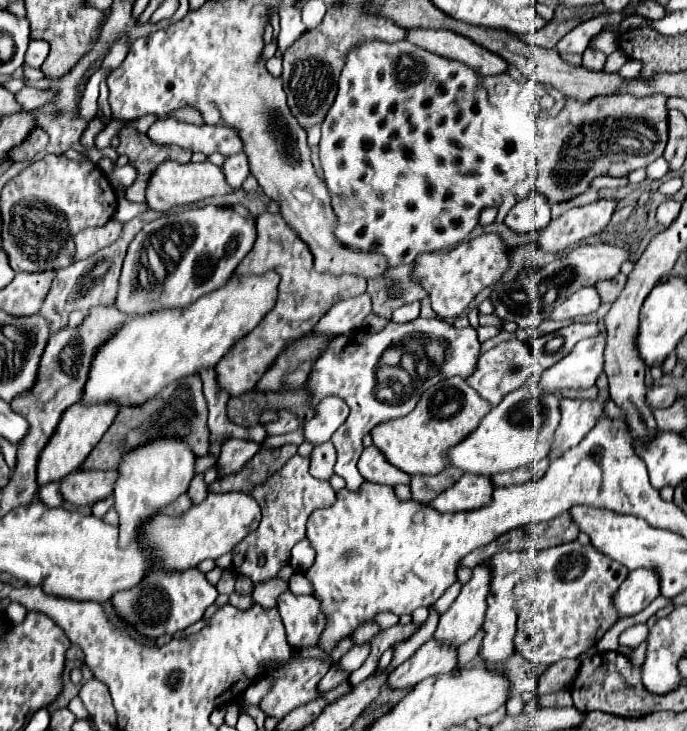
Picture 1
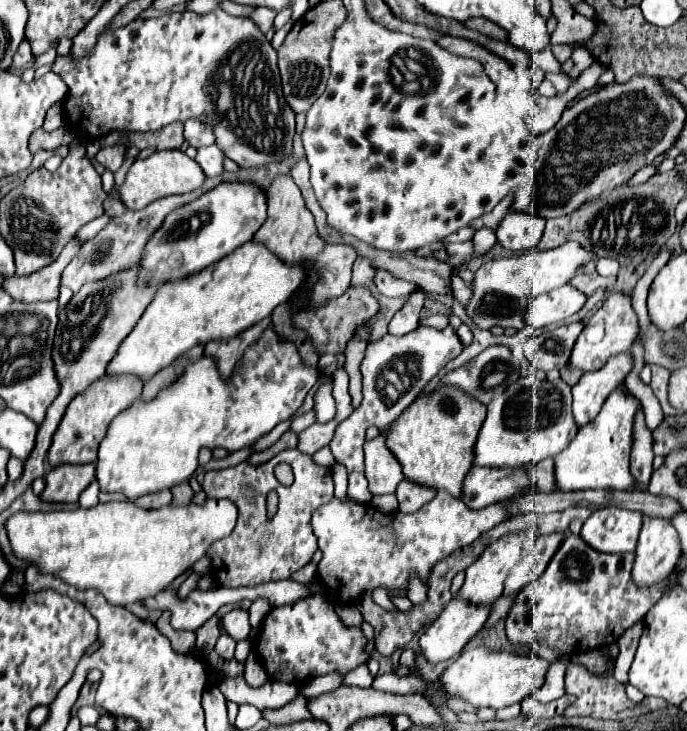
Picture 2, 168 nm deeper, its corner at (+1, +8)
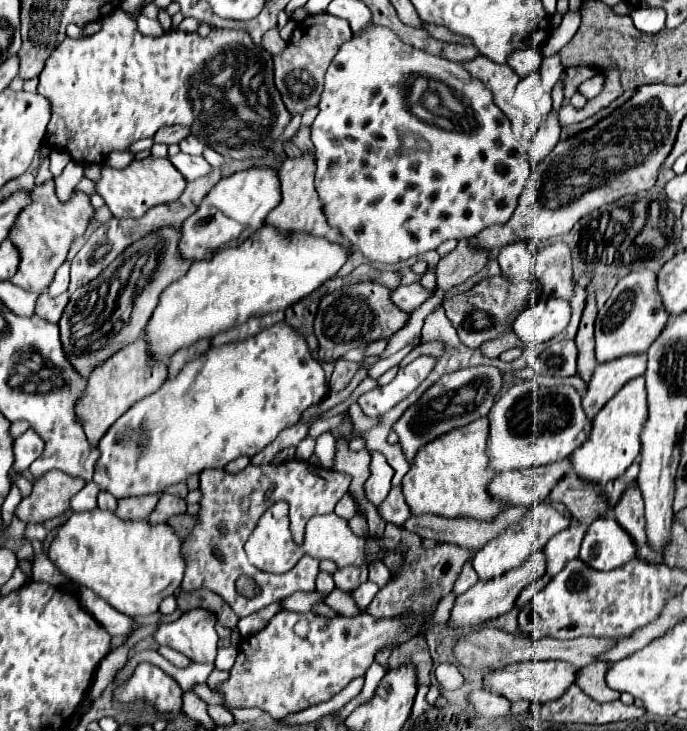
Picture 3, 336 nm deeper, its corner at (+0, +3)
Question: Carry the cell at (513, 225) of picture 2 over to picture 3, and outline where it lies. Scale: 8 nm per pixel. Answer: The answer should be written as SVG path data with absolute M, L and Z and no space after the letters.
M514 242L500 250L498 256L500 264L500 276L504 276L508 282L518 284L522 280L530 280L532 276L532 254L528 250L526 242Z

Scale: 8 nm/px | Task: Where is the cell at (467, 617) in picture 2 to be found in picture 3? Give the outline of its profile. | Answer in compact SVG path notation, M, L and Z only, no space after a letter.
M538 550L534 552L528 560L526 560L520 568L514 568L514 570L508 570L506 574L498 576L498 578L492 578L488 582L478 582L474 584L468 592L460 594L454 602L454 608L452 608L452 614L450 614L450 624L456 626L456 628L462 628L462 626L476 626L476 624L482 624L490 618L496 618L500 614L506 614L514 608L514 602L518 598L518 594L522 592L524 586L528 586L530 582L538 580L544 576L546 572L546 560L544 560L544 550Z

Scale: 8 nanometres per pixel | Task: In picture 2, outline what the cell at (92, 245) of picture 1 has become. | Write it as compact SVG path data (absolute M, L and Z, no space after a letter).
M73 237L67 247L61 251L61 255L55 259L55 263L43 267L43 271L35 271L35 275L23 275L23 277L7 277L3 279L3 289L15 299L23 303L35 303L35 301L49 301L57 299L59 295L59 281L61 273L67 267L67 263L77 255L83 241Z

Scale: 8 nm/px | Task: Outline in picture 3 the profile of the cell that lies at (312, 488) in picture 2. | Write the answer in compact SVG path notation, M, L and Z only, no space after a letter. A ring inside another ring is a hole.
M286 460L282 464L262 464L262 466L250 464L238 474L228 474L224 470L204 470L200 474L202 498L198 502L200 510L196 512L198 522L184 542L186 574L182 580L182 590L194 592L194 590L206 588L210 592L216 592L218 596L228 600L228 604L234 608L236 616L240 618L250 616L272 602L280 602L282 598L288 598L294 592L312 592L316 588L314 582L318 576L318 560L304 554L290 572L268 574L254 568L248 562L244 544L250 532L254 530L258 518L262 516L262 512L278 500L286 500L290 504L292 538L296 544L302 544L306 522L316 514L334 512L336 502L348 492L350 480L352 478L346 472L322 470L320 466L314 466L302 460ZM220 526L224 526L226 530L222 532ZM238 576L254 578L256 584L262 588L262 594L252 600L240 596L234 588L234 582Z

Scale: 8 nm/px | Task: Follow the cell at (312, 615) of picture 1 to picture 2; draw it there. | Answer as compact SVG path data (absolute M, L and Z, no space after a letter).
M311 595L289 605L273 607L261 623L261 639L253 649L271 679L303 685L309 681L309 675L317 677L331 671L349 673L357 665L367 663L369 655L363 653L365 643L367 639L361 629L341 623L329 595Z

